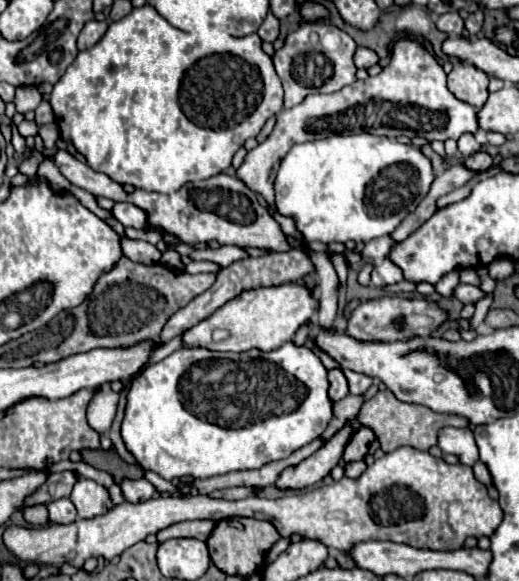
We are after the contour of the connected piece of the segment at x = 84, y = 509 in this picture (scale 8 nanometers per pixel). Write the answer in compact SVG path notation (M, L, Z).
M79 479L75 483L69 499L75 503L77 513L83 519L93 519L93 517L105 515L113 507L109 491L91 479Z

